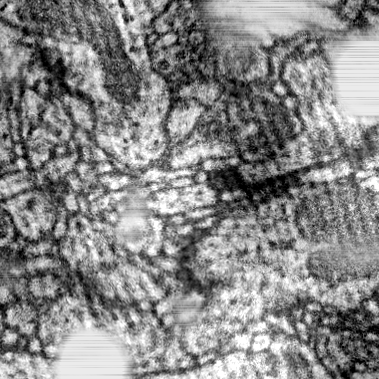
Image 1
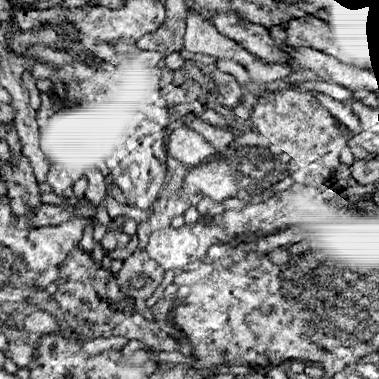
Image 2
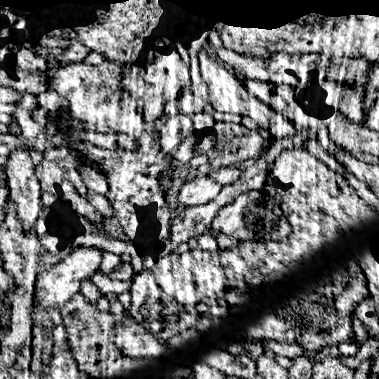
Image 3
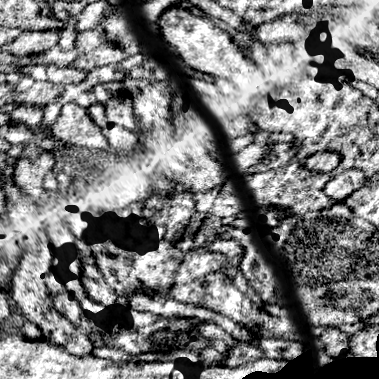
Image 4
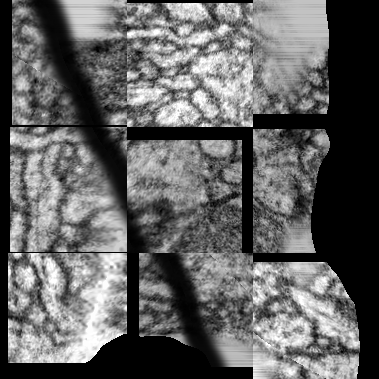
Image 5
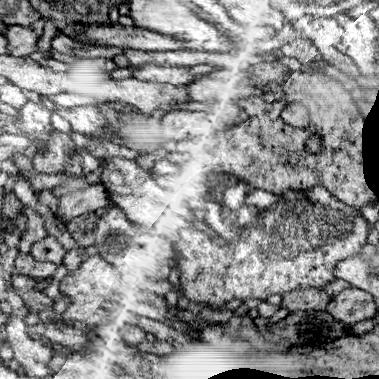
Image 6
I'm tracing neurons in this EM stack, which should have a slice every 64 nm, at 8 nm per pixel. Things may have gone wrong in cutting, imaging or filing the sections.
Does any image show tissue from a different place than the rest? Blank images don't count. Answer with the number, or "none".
none

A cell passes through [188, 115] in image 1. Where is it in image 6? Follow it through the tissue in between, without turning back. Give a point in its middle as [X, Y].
[177, 125]

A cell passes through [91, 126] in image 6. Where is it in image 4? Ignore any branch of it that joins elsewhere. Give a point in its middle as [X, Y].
[119, 110]

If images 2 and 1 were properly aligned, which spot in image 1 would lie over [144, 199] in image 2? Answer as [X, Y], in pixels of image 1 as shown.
[145, 167]

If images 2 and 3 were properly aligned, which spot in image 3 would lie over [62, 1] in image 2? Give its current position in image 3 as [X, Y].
[92, 51]

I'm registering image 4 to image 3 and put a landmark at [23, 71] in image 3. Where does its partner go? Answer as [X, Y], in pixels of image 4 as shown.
[57, 17]

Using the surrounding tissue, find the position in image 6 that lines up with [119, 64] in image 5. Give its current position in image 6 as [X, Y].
[137, 105]

